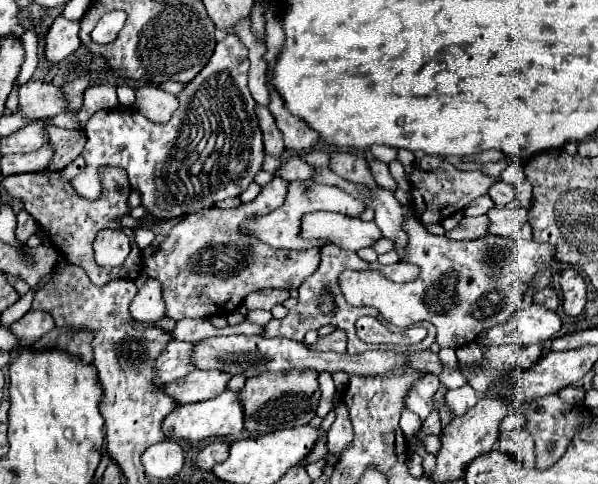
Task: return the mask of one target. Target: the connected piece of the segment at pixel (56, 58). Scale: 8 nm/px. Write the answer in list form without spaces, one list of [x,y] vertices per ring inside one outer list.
[[[58,16],[54,20],[54,24],[50,26],[48,34],[46,34],[44,56],[54,64],[66,60],[80,46],[78,32],[80,32],[80,22],[78,20],[66,20],[64,16]]]

